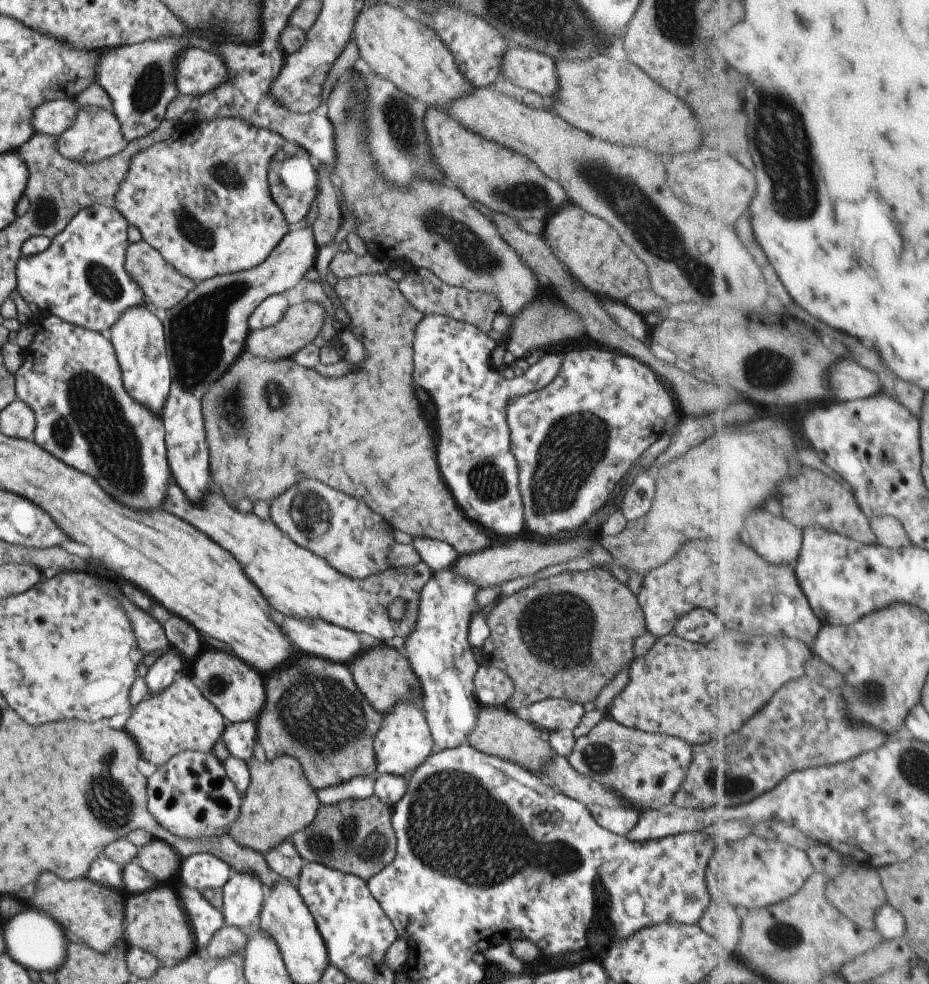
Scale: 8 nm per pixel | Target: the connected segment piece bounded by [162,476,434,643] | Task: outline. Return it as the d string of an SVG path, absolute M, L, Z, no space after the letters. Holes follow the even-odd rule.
M170 476L166 498L162 510L204 530L206 536L216 540L224 550L228 550L244 568L246 576L264 592L272 608L284 616L296 618L320 618L328 624L334 624L352 632L368 634L382 643L391 642L392 638L408 638L416 626L418 616L418 598L420 590L432 578L433 570L420 561L412 568L390 567L374 576L356 579L348 578L334 570L326 560L312 551L298 546L290 537L280 530L270 518L256 518L254 514L236 512L220 494L206 494L208 504L200 508L190 506L190 500ZM392 602L407 602L407 612L400 622L390 620L388 608Z

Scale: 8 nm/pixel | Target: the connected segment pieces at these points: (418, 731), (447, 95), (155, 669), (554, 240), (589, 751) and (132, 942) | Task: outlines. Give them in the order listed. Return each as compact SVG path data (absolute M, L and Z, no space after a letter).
M396 702L392 710L383 715L380 730L374 738L377 774L406 777L414 772L432 753L433 738L422 708L410 702Z
M382 2L380 4L366 4L360 14L356 16L351 39L356 42L360 58L370 65L372 72L380 78L392 82L404 94L420 100L422 104L426 104L427 108L438 108L438 110L446 113L454 100L458 100L462 96L468 96L472 90L476 90L474 84L470 84L462 76L462 72L458 70L458 66L454 62L452 52L436 36L436 32L432 28L428 28L419 17L405 13L401 8L390 6L390 4L382 4Z
M172 646L151 665L145 676L149 696L160 694L172 684L174 676L181 670L181 657L181 652Z
M570 202L558 208L545 221L542 235L546 244L550 246L554 256L568 268L570 276L595 296L610 296L621 301L636 290L651 288L644 262L622 240L619 232L601 218L589 215Z
M606 717L603 721L594 726L586 735L576 738L576 744L572 752L568 754L568 762L574 770L580 774L604 784L612 792L624 798L624 803L641 810L658 810L672 803L674 794L680 790L682 782L686 780L688 766L692 762L693 746L688 742L671 736L645 733L636 729L618 724L615 720Z
M160 884L152 890L127 895L124 908L125 945L153 953L160 960L179 962L196 952L189 917L171 885Z

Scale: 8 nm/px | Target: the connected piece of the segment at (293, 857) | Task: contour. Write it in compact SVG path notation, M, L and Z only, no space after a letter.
M290 839L284 840L282 844L278 844L276 848L268 850L263 855L269 868L272 868L276 874L280 874L282 878L288 878L288 880L298 878L305 863Z

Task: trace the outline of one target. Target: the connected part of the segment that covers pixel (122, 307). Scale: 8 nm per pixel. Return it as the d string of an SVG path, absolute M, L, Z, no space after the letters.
M84 206L44 252L20 256L16 266L16 291L28 304L34 302L45 313L74 326L107 334L128 308L145 302L145 292L125 268L128 226L115 207Z

